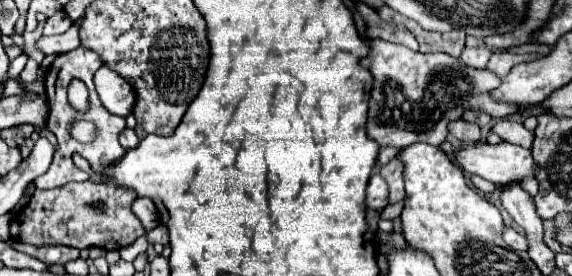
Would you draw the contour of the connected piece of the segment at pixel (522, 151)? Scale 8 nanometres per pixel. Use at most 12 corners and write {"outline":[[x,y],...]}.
{"outline":[[510,142],[462,146],[456,164],[504,186],[534,178],[530,150]]}

